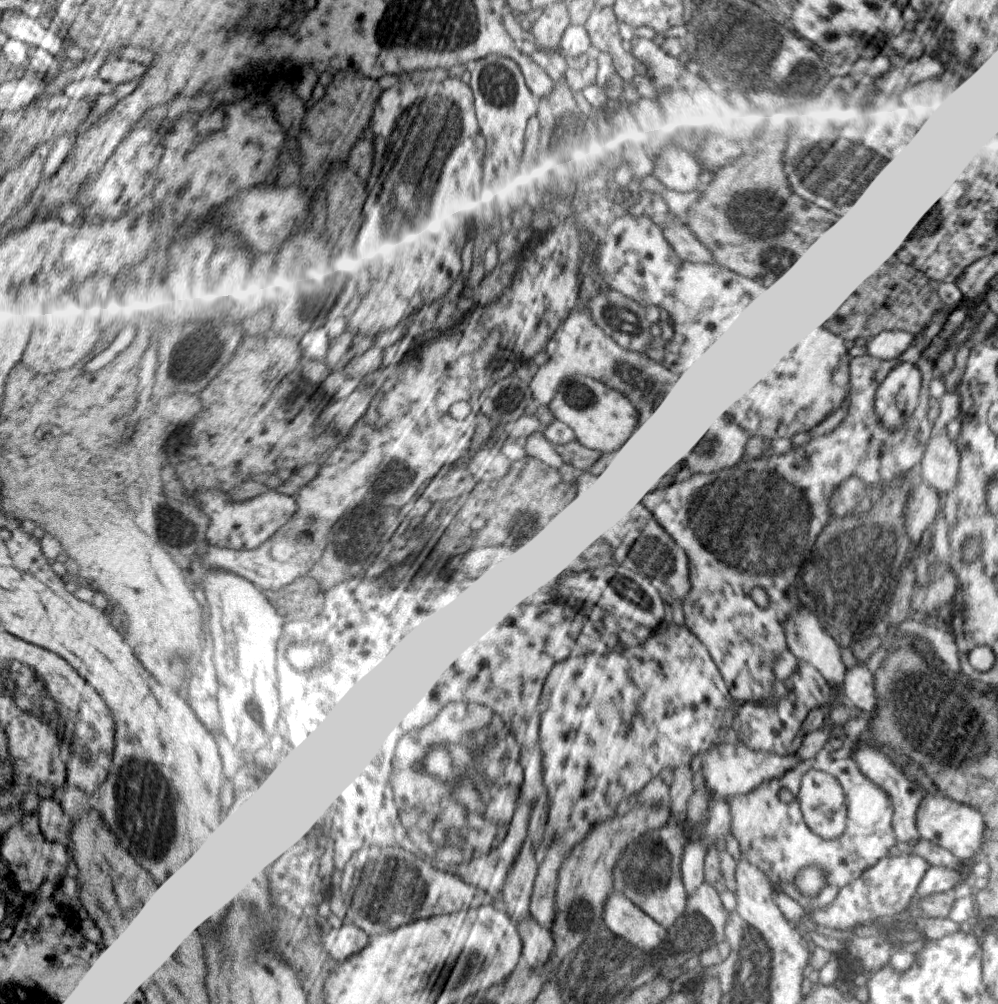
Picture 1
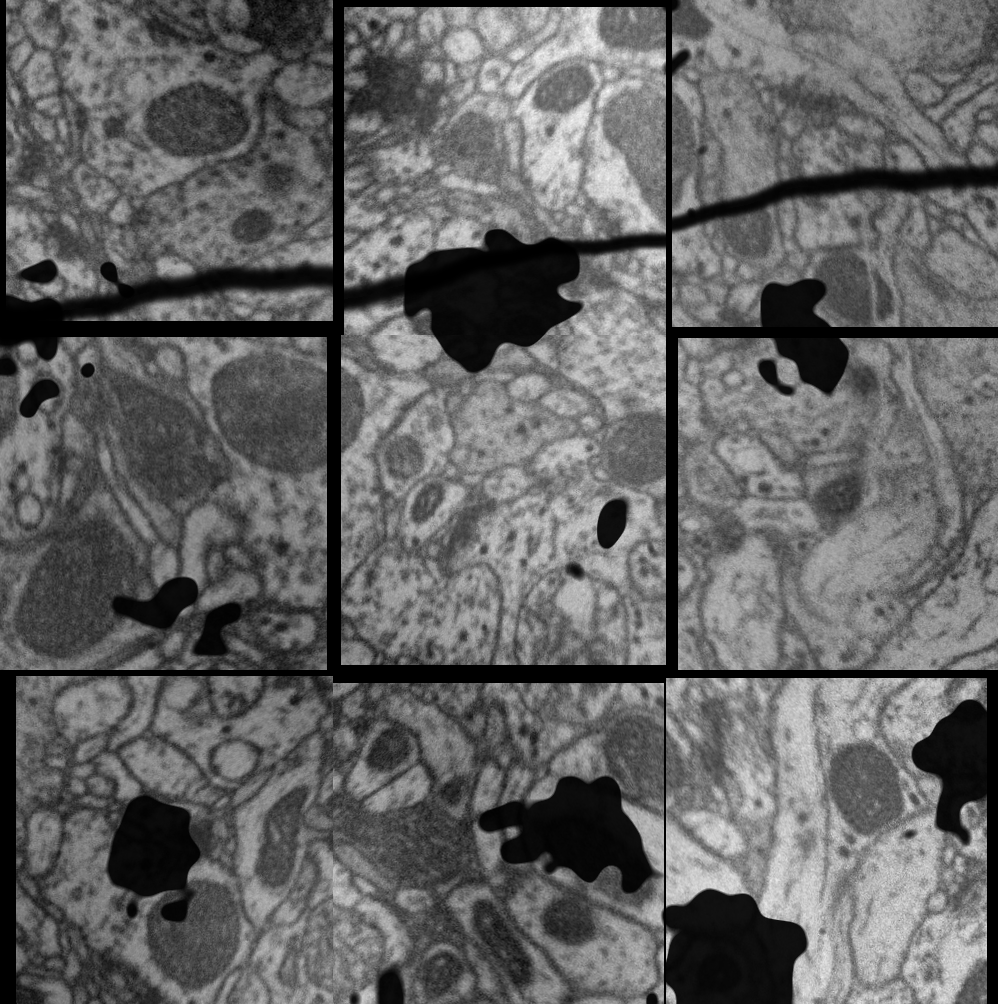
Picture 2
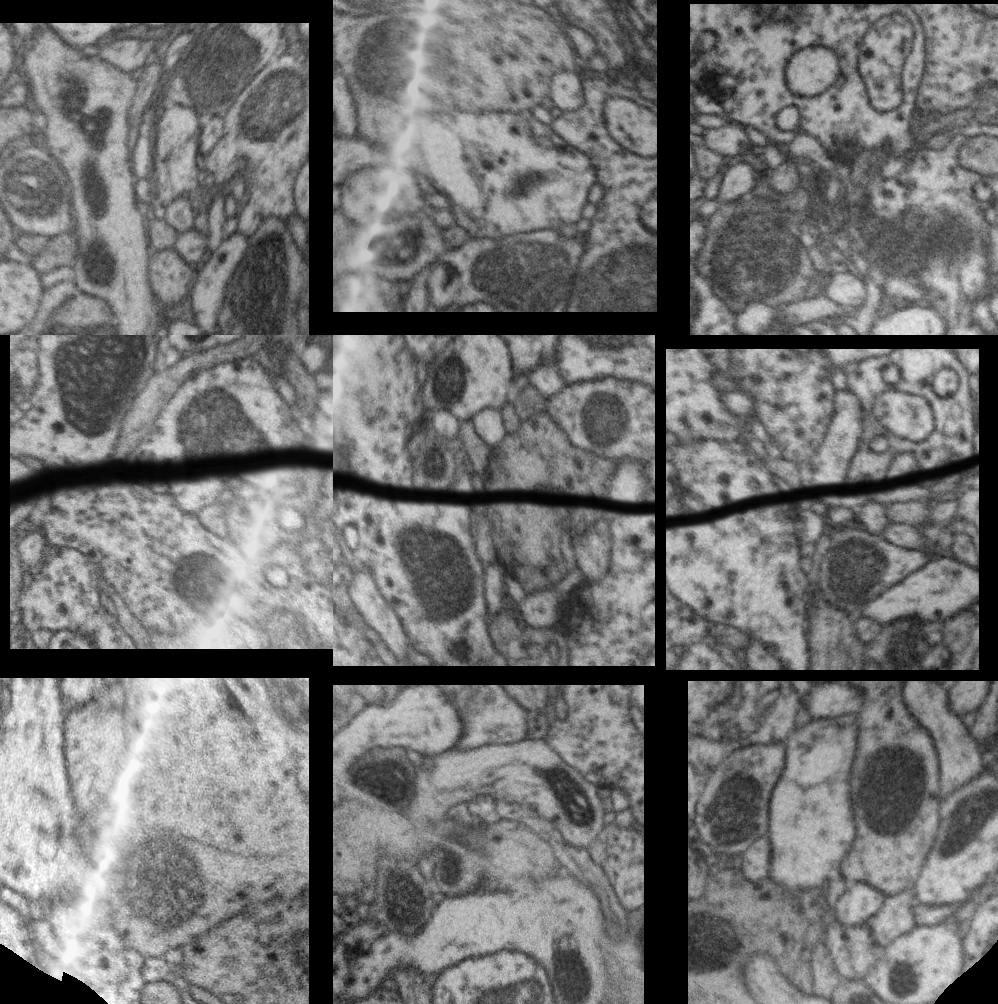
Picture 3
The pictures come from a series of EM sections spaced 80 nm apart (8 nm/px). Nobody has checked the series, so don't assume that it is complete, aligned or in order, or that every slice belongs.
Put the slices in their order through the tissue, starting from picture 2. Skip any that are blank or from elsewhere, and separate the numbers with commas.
2, 1, 3

